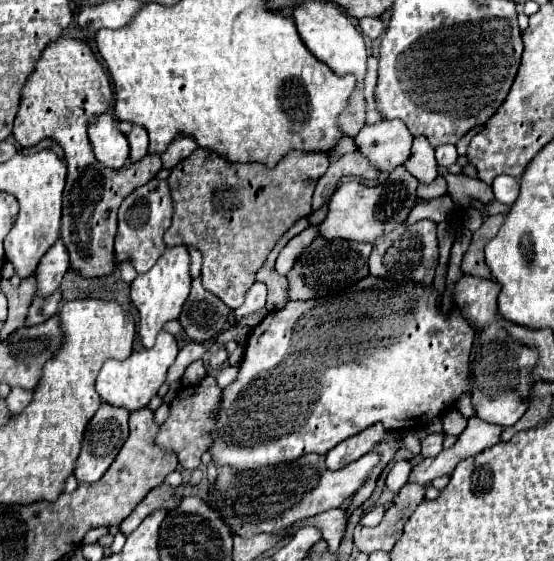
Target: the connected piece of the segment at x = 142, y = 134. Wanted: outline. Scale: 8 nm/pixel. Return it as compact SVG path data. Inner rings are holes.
M134 125L132 131L128 133L128 143L130 143L130 161L136 163L148 153L148 133L144 127Z

